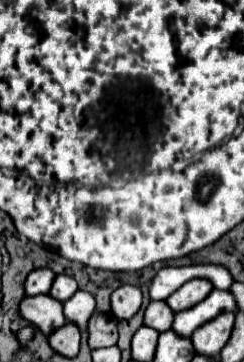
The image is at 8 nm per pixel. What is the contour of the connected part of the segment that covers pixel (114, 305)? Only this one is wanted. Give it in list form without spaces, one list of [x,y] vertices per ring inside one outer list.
[[[121,285],[111,295],[111,313],[117,319],[131,319],[141,307],[141,289],[137,285]]]

